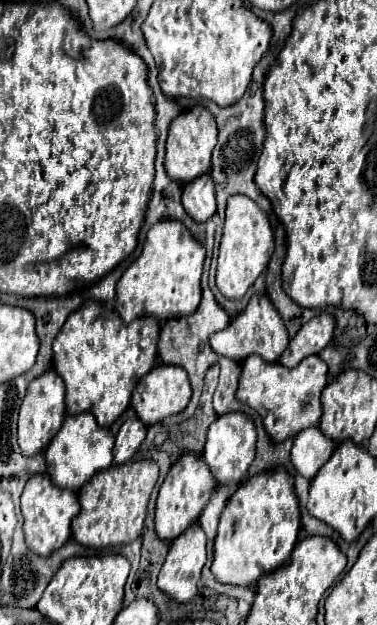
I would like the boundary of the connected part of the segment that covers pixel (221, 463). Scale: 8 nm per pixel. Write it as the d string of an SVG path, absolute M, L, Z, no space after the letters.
M242 412L224 414L224 416L218 416L210 424L202 460L208 464L216 484L220 484L220 486L240 484L248 474L248 466L254 460L254 454L256 454L256 428L246 414L242 414Z

